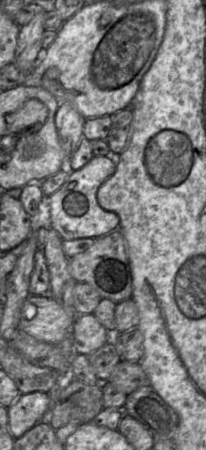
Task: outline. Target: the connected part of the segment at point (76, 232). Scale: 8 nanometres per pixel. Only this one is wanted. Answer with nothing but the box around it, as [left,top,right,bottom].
[50,156,120,240]

